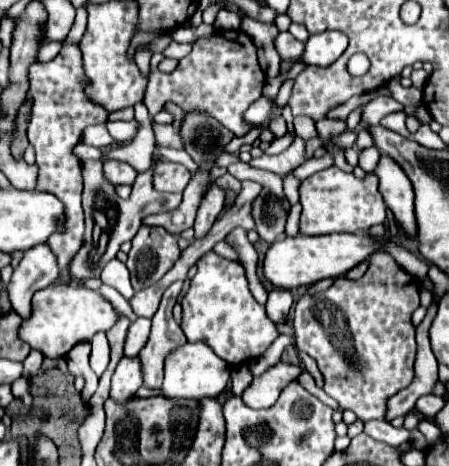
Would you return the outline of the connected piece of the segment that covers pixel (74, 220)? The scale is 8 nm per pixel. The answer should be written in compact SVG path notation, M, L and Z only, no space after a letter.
M64 44L60 54L42 64L30 68L30 96L34 98L32 120L28 126L28 140L36 154L38 182L36 190L50 192L58 196L64 204L62 232L54 232L46 244L58 258L60 268L68 268L72 258L78 254L84 238L84 212L82 212L82 162L74 154L74 146L82 140L82 134L88 126L106 122L106 110L100 104L94 104L86 94L86 74L82 68L82 52L78 44Z

